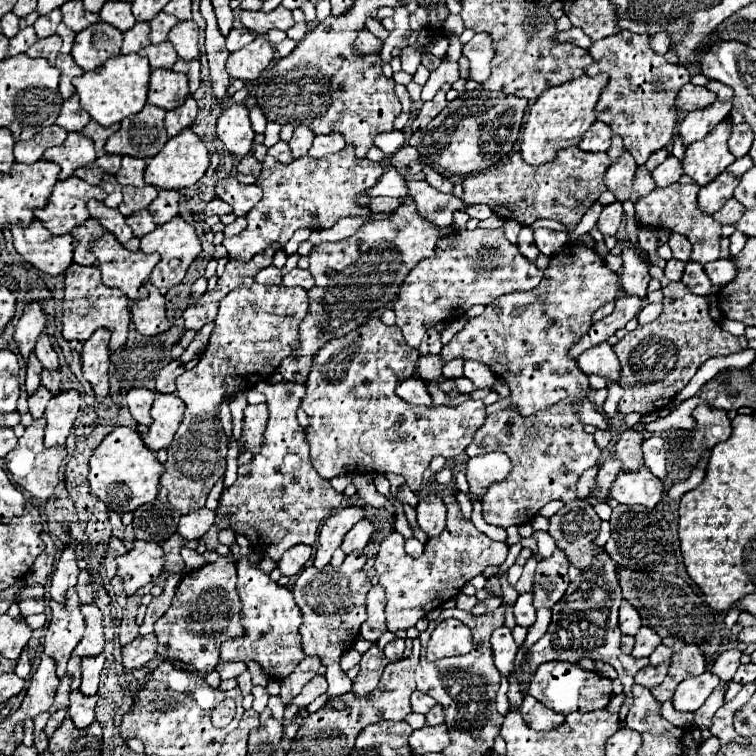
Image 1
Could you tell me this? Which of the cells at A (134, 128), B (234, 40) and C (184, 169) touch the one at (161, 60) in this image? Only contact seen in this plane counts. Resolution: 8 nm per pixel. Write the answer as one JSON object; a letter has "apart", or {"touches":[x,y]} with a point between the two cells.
{"A":"apart","B":"apart","C":"apart"}

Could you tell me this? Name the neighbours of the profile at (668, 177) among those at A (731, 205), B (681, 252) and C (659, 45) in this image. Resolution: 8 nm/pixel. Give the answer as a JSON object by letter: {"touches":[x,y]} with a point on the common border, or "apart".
{"A":"apart","B":"apart","C":"apart"}

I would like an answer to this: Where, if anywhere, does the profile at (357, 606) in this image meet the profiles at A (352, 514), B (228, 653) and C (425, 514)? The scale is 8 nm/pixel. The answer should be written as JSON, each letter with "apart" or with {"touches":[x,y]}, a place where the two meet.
{"A":{"touches":[320,569]},"B":{"touches":[301,622]},"C":"apart"}

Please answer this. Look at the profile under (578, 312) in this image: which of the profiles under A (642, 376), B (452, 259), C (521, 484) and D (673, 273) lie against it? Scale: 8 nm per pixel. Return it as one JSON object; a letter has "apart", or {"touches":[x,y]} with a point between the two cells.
{"A":"apart","B":{"touches":[517,291]},"C":{"touches":[538,410]},"D":"apart"}

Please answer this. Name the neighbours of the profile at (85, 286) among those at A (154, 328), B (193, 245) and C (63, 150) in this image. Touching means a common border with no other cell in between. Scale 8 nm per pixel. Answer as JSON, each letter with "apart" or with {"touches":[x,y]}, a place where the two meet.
{"A":{"touches":[130,311]},"B":"apart","C":"apart"}

